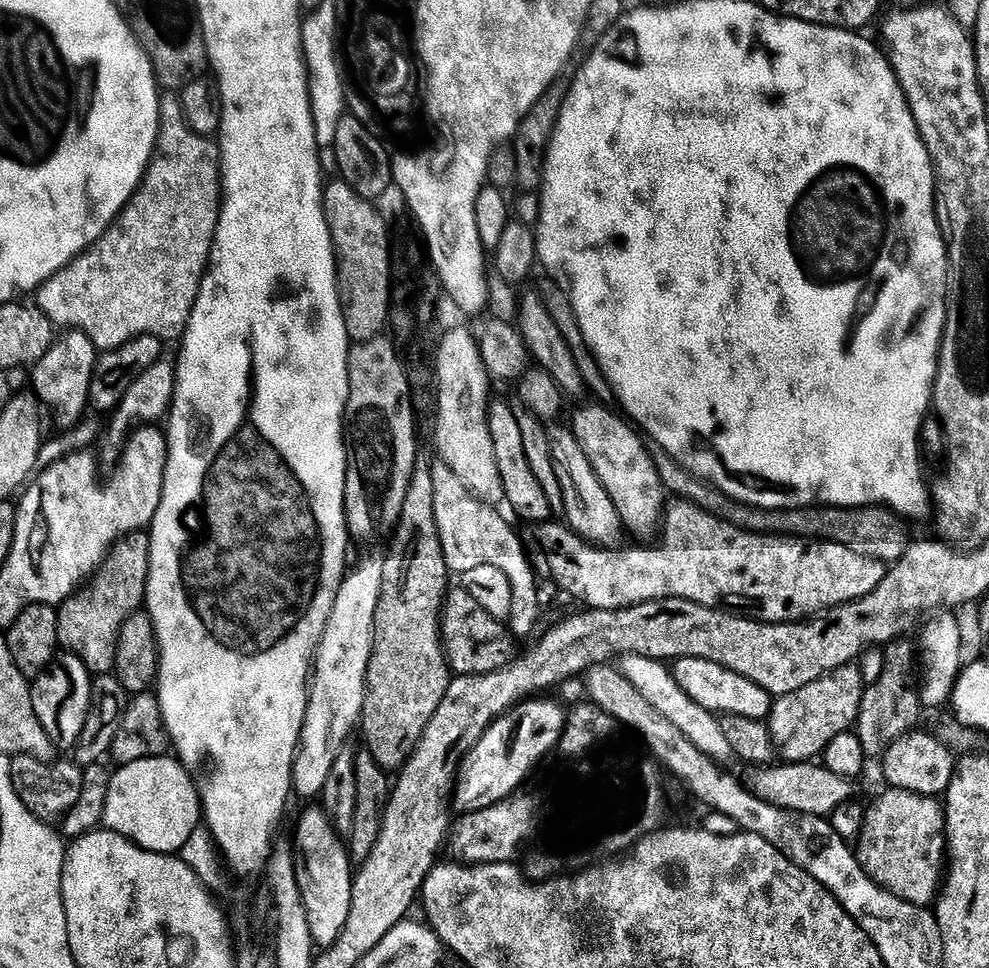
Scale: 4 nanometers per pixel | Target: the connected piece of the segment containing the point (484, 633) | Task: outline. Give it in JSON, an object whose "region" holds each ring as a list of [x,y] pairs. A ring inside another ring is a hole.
{"region":[[[461,586],[453,587],[444,601],[444,610],[440,618],[440,639],[444,646],[444,654],[448,657],[448,667],[456,676],[488,675],[507,667],[518,656],[517,641],[510,635],[509,629],[484,610]]]}

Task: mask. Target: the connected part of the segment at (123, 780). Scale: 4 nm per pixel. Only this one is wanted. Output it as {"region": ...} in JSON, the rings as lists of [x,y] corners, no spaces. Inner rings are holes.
{"region":[[[171,755],[142,758],[138,762],[121,764],[112,772],[110,790],[106,792],[103,827],[110,832],[124,836],[131,844],[145,848],[147,852],[167,852],[176,854],[184,843],[202,824],[200,792],[192,780],[192,775],[184,769],[179,759]]]}

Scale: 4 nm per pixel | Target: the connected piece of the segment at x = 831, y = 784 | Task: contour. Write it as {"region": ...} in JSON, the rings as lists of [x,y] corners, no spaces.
{"region":[[[813,761],[782,762],[780,764],[780,766],[774,764],[755,769],[750,782],[748,781],[748,786],[757,798],[791,813],[826,818],[852,799],[856,792],[853,781],[839,777],[822,764]]]}

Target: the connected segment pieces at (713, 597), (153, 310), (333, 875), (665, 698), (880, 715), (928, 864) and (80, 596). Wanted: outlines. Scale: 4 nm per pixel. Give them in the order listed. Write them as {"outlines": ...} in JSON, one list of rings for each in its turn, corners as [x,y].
{"outlines":[[[[676,498],[665,507],[662,513],[663,528],[660,548],[636,546],[636,556],[628,556],[628,560],[624,560],[628,580],[632,580],[632,584],[627,585],[628,594],[624,596],[626,606],[657,599],[655,586],[644,583],[660,572],[660,588],[665,597],[689,600],[707,608],[718,608],[722,612],[747,614],[762,624],[794,624],[861,600],[880,585],[886,573],[883,562],[854,554],[854,550],[846,550],[846,546],[832,544],[829,540],[800,540],[797,536],[747,532],[730,522],[719,520],[689,500]]],[[[168,94],[160,102],[160,138],[158,141],[158,153],[153,157],[145,172],[144,180],[139,190],[132,196],[132,200],[120,213],[119,218],[112,227],[80,256],[67,264],[61,272],[47,280],[41,288],[34,293],[35,307],[50,318],[50,322],[60,330],[71,330],[86,334],[94,342],[94,346],[100,352],[109,352],[126,342],[130,342],[139,336],[159,336],[165,342],[183,337],[184,330],[188,326],[188,319],[192,308],[196,305],[196,299],[200,293],[200,283],[204,281],[204,273],[210,263],[212,254],[212,241],[216,239],[216,223],[220,220],[222,207],[222,169],[220,166],[219,147],[207,136],[197,136],[185,118],[184,108],[181,106],[179,95]]],[[[310,812],[310,820],[312,822],[297,819],[297,823],[302,826],[302,841],[298,846],[306,856],[304,864],[310,874],[312,891],[319,898],[320,904],[304,904],[304,913],[315,945],[327,948],[340,938],[350,916],[354,864],[343,837],[336,831],[331,819],[328,816],[320,818]]],[[[623,653],[619,660],[621,662],[618,662],[618,667],[623,676],[691,742],[693,747],[699,749],[703,755],[709,756],[714,756],[716,752],[727,749],[719,721],[681,690],[671,669],[663,661],[632,653]]],[[[900,637],[883,647],[882,670],[875,682],[871,681],[865,687],[856,735],[865,757],[869,759],[881,757],[889,745],[913,731],[919,725],[917,722],[921,714],[924,714],[918,685],[918,650],[915,643],[910,641],[909,637]]],[[[891,786],[885,789],[869,806],[868,813],[864,816],[864,825],[860,828],[860,845],[855,845],[854,848],[855,856],[873,882],[908,903],[928,908],[937,899],[942,888],[942,865],[946,860],[945,809],[939,799],[931,796],[919,796]]],[[[147,531],[124,537],[109,552],[100,571],[75,596],[59,605],[60,643],[67,651],[82,658],[92,674],[108,674],[116,667],[116,647],[126,618],[145,607],[150,570],[150,536]]]]}

